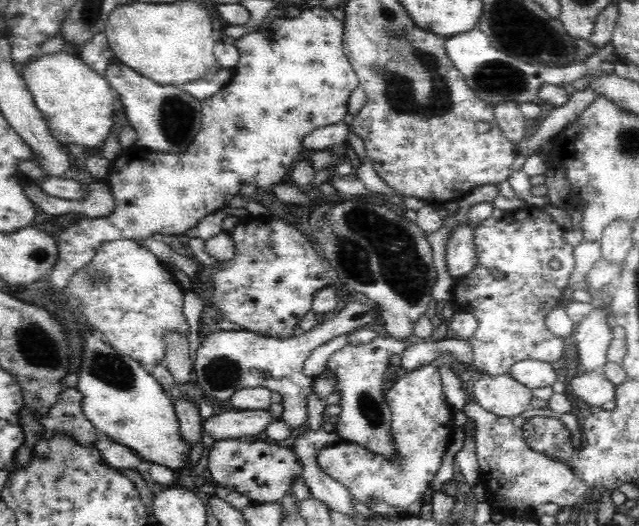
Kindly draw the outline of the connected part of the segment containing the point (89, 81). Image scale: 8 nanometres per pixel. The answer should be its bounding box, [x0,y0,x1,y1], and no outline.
[21,51,116,147]

